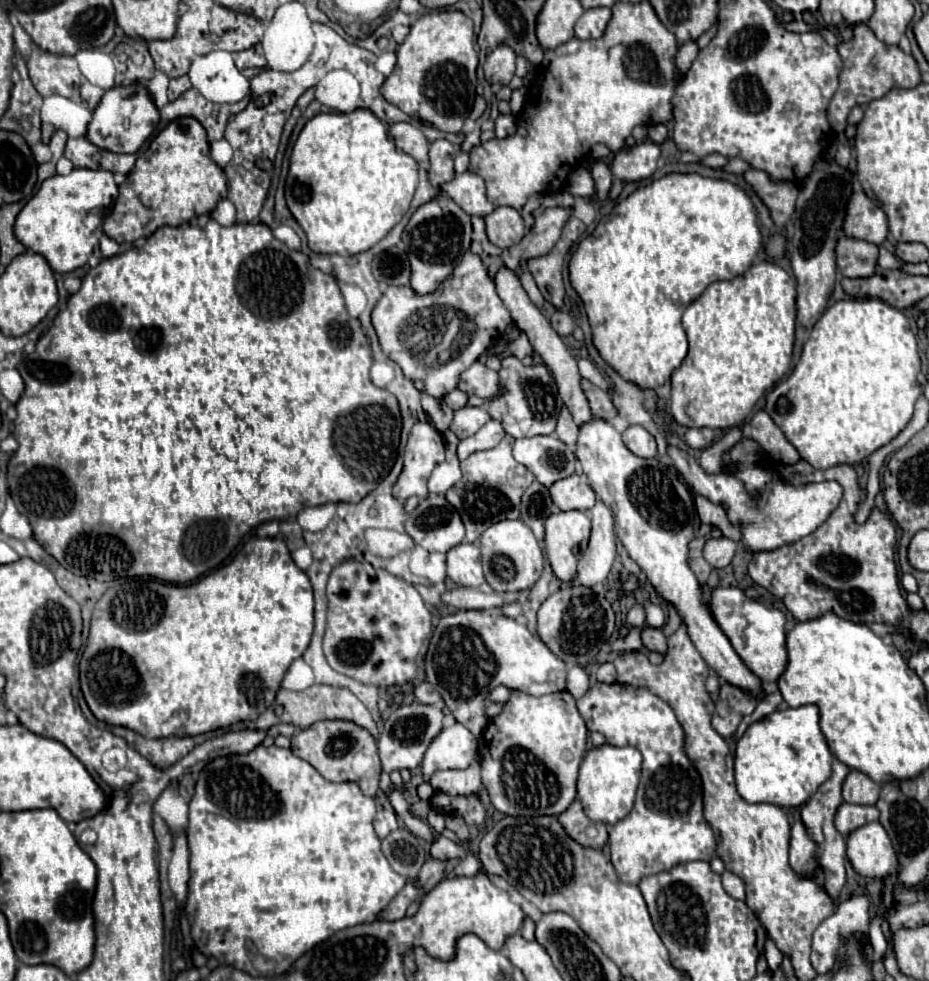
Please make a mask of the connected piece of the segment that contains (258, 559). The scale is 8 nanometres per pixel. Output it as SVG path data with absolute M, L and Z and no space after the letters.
M252 537L244 543L244 547L236 553L236 557L228 565L212 571L210 575L190 585L168 585L150 577L122 579L118 585L112 585L96 603L96 609L92 615L88 643L80 659L82 693L90 711L98 721L104 721L108 725L128 727L140 733L142 737L170 737L170 735L188 737L188 735L200 735L206 731L230 727L232 723L238 723L244 719L256 719L274 703L274 695L280 689L282 675L288 671L290 663L302 657L302 653L306 651L312 637L312 629L314 629L314 599L312 599L312 585L308 575L296 567L286 543L280 537L266 537L266 539Z

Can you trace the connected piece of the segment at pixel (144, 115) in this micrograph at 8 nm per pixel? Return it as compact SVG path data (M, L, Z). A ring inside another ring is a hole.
M140 83L118 85L106 91L102 101L94 109L92 121L88 123L86 139L96 147L110 149L114 153L136 153L140 145L152 135L158 119L160 119L158 109Z

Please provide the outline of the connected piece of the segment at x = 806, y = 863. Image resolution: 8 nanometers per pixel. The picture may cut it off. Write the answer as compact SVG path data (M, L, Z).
M796 821L790 837L790 867L798 877L808 877L812 869L818 867L814 861L816 843L806 835L806 827L802 821Z

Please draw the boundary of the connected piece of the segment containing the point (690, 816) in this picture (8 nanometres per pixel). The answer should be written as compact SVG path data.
M596 683L586 695L576 699L578 711L586 721L590 731L600 731L610 745L634 745L640 749L642 761L642 779L636 793L634 809L610 827L610 853L612 865L618 871L618 877L626 883L638 883L646 875L654 875L658 871L666 871L674 865L688 861L710 861L714 857L716 841L708 823L702 817L702 783L700 775L684 753L684 731L676 721L674 711L668 703L664 703L658 695L650 693L642 687L622 685L622 683Z

